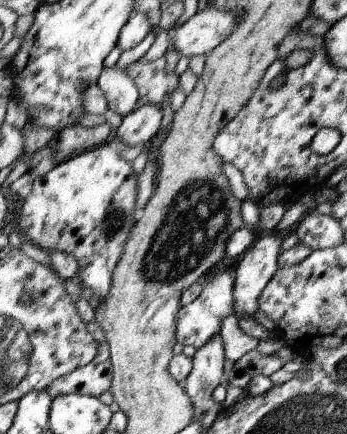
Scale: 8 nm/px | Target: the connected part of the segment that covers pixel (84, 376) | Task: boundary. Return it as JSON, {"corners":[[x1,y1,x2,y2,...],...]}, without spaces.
{"corners":[[106,343,97,344,97,355,94,360,67,375,53,380,46,387,45,390,51,399,58,395,75,392,81,395,99,397,102,392,110,388,112,367,108,347]]}

